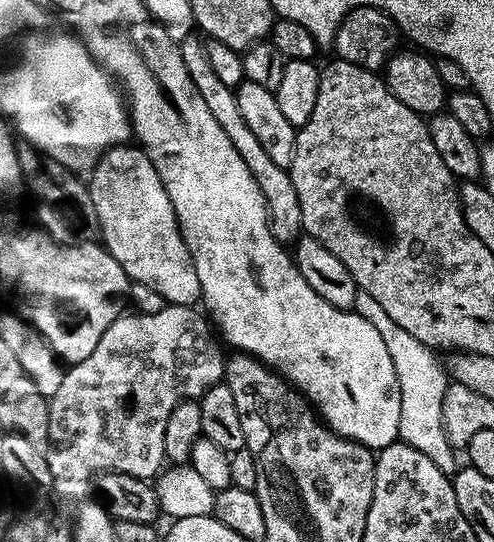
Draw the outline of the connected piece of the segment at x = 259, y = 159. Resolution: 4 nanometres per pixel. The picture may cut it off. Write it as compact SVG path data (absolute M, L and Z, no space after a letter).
M196 33L188 34L185 38L180 39L183 64L187 64L187 72L191 72L191 80L195 80L195 88L199 92L199 96L203 96L203 101L207 103L211 116L215 116L219 128L223 128L223 132L227 132L231 144L235 144L235 152L239 152L239 156L243 156L243 164L247 164L251 176L255 176L255 184L259 184L259 192L263 192L265 207L269 210L271 232L282 244L296 243L297 239L302 237L303 231L299 212L299 196L295 192L295 184L291 184L289 171L279 168L279 164L275 164L275 160L271 160L271 156L267 156L263 144L259 144L259 139L251 133L251 128L247 128L247 124L243 121L243 115L239 112L236 93L231 88L227 88L227 84L219 81L219 76L207 56L205 44L206 39Z

